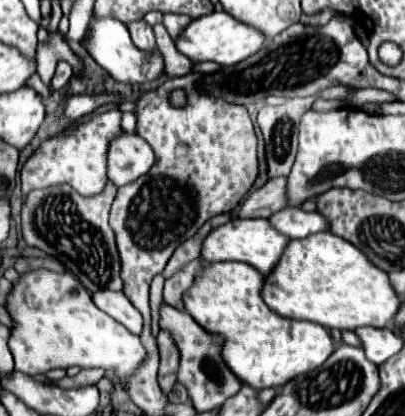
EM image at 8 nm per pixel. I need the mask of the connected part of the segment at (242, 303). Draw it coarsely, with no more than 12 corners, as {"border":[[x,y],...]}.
{"border":[[211,263],[187,313],[225,335],[223,359],[255,389],[321,367],[335,343],[271,311],[265,275]]}

